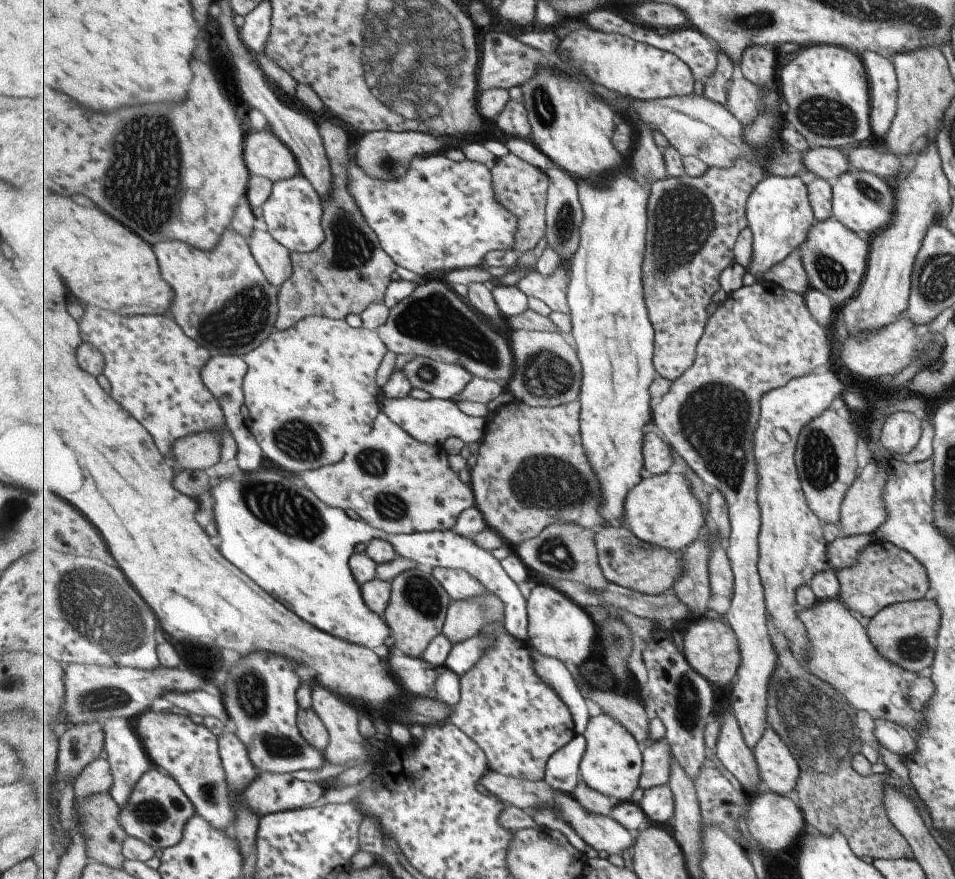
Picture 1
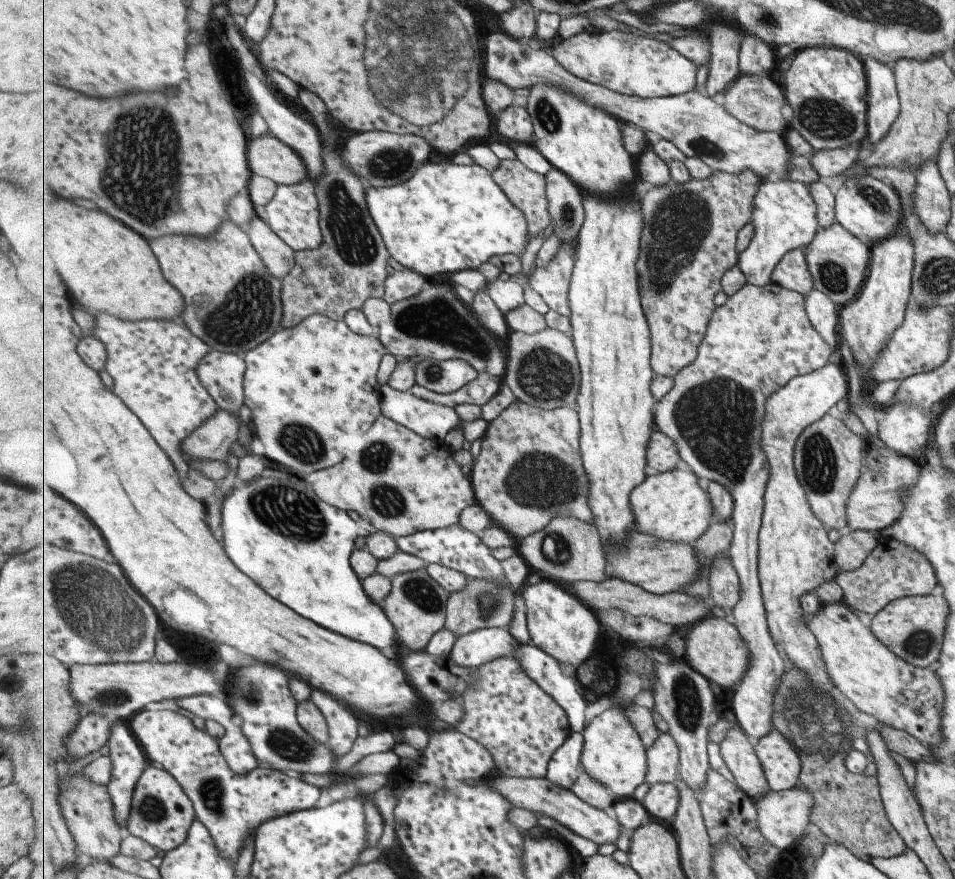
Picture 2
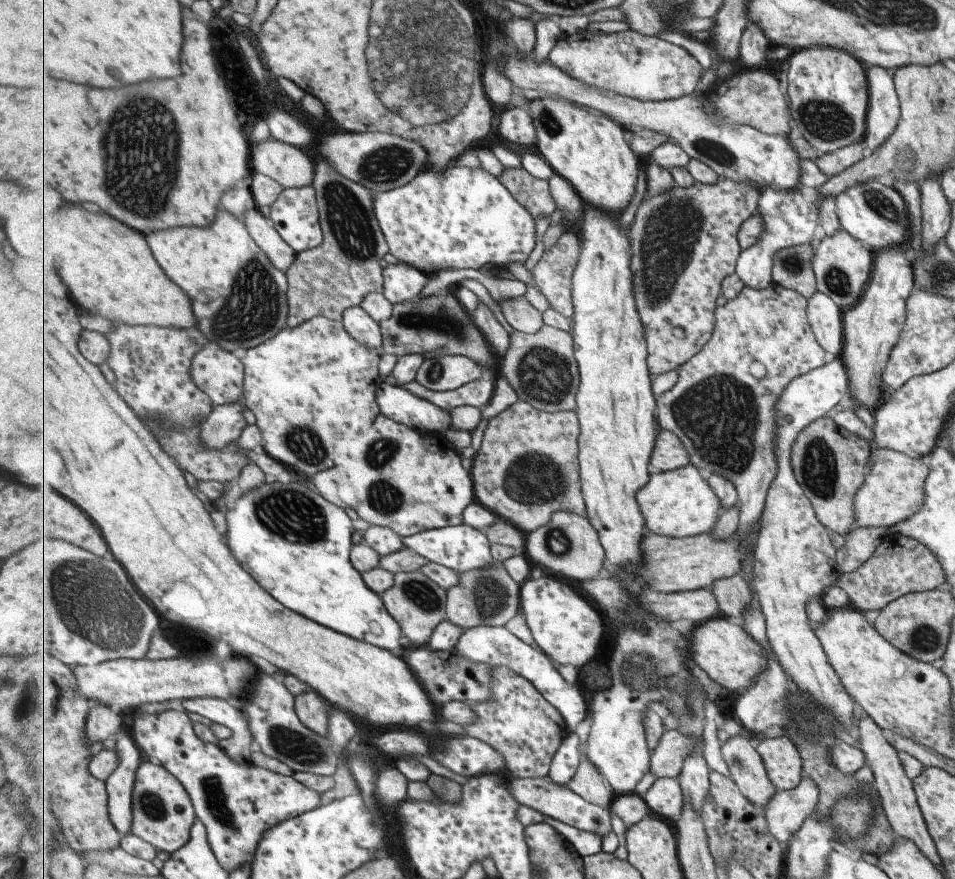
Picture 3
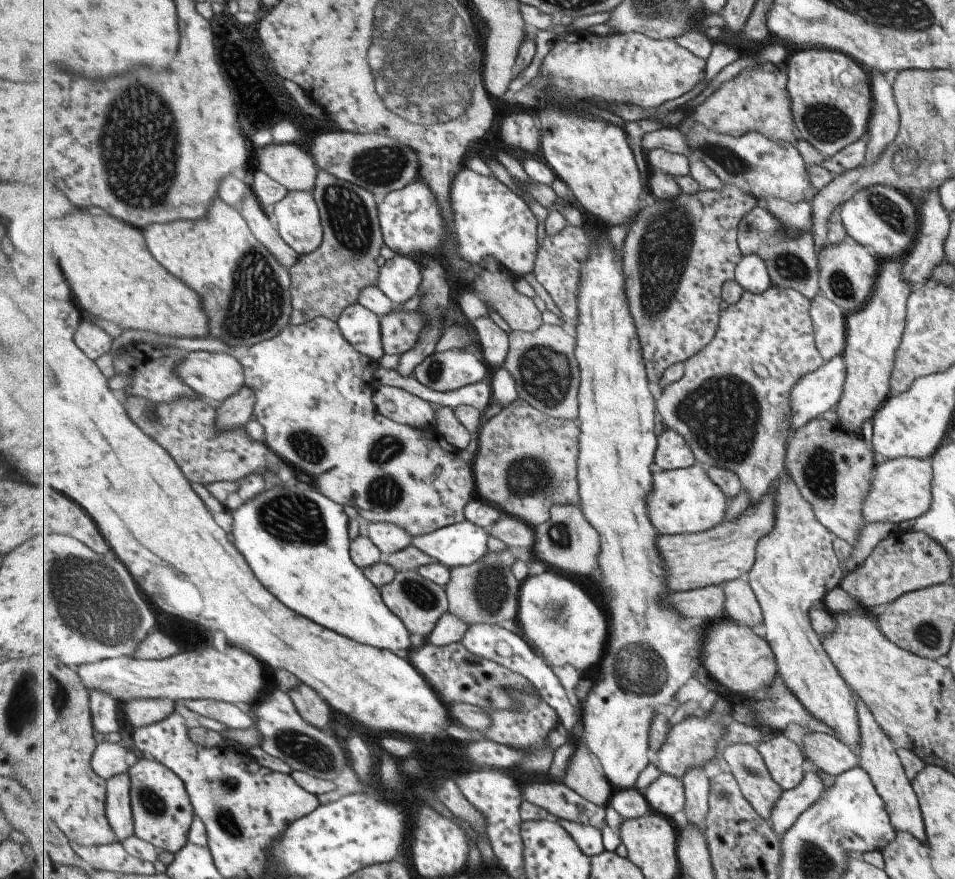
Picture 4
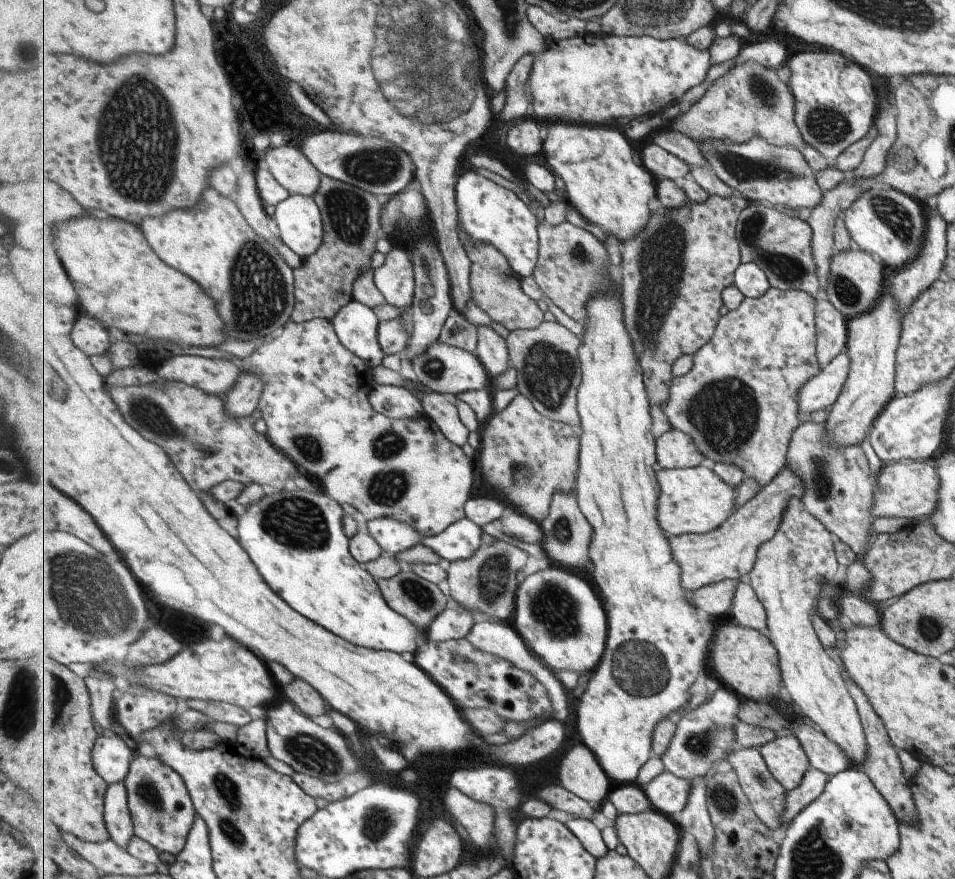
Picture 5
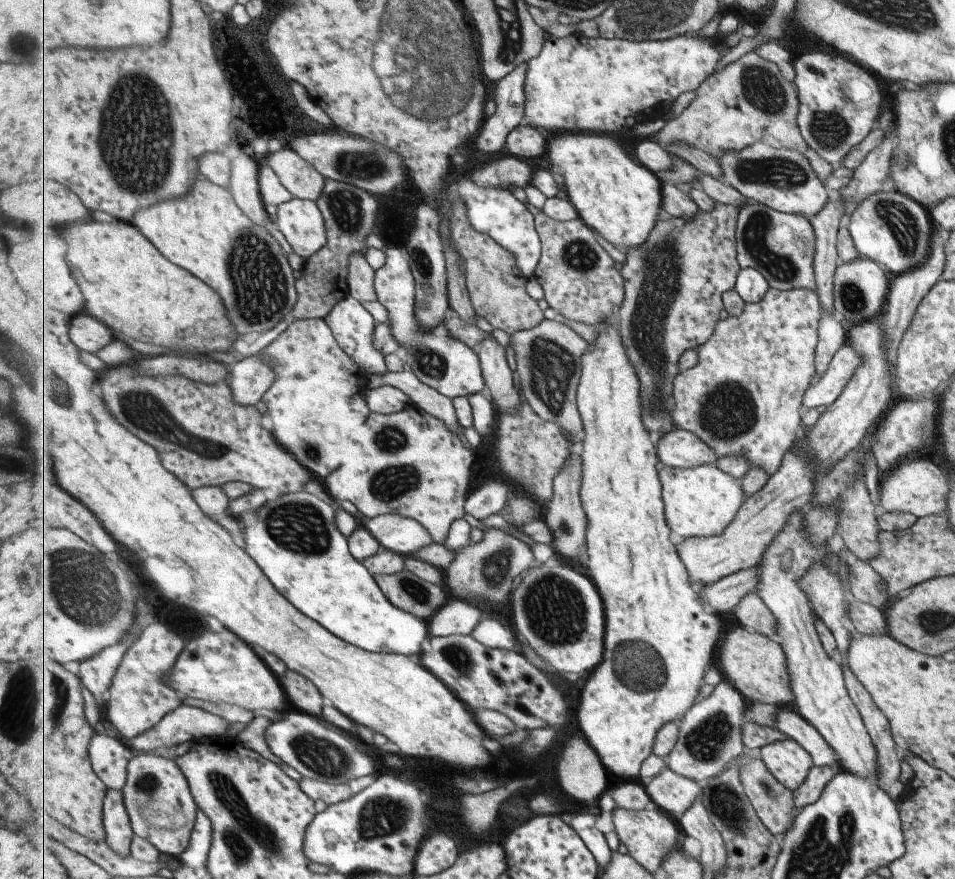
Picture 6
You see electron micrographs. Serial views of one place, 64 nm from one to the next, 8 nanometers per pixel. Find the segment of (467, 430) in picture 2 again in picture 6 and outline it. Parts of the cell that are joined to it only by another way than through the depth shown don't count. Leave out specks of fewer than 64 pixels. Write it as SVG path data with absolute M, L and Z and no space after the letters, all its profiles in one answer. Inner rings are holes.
M380 386L374 389L367 389L364 392L365 402L373 412L381 414L395 414L403 412L407 404L412 403L403 390L394 386Z

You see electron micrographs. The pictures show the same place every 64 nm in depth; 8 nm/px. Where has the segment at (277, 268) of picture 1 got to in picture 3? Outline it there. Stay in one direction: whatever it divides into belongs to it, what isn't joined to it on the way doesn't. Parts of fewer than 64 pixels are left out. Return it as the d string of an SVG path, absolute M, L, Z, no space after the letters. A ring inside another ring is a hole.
M253 204L245 212L246 226L255 242L265 250L265 254L269 256L273 266L286 272L295 262L298 252L283 240L281 234L277 232L273 220L265 218L257 208L258 206Z

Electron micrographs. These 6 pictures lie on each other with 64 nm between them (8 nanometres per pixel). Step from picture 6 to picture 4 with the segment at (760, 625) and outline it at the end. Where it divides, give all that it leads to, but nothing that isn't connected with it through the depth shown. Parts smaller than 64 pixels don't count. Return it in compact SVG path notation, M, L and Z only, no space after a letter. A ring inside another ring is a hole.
M748 577L724 582L723 590L727 596L725 612L733 621L751 628L764 624L762 606Z

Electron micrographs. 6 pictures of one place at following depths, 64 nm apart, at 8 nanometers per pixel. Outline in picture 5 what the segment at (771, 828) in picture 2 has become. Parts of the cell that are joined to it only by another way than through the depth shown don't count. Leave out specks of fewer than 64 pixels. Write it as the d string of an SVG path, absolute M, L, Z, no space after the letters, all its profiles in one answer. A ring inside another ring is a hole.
M810 768L805 772L801 786L789 791L787 808L785 808L785 814L781 816L781 822L790 825L793 819L824 791L828 778L828 775L821 770Z

